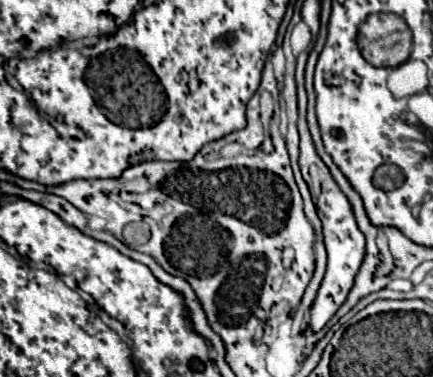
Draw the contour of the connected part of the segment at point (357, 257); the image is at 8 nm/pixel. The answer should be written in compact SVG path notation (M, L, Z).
M312 44L298 56L298 64L296 64L296 86L298 86L298 132L300 132L300 170L302 176L312 192L312 200L316 204L318 216L322 220L324 226L324 244L328 250L328 268L324 274L324 280L320 284L320 290L316 294L314 304L310 306L310 320L308 326L312 332L318 332L326 326L326 322L336 314L336 310L342 306L342 302L346 300L350 288L354 286L354 276L362 264L364 258L364 236L358 230L358 226L354 224L354 214L350 212L350 202L346 200L346 196L342 194L342 190L338 188L338 184L334 184L334 178L330 176L330 170L326 168L326 164L322 164L322 160L318 160L318 154L314 150L314 142L310 138L308 132L308 124L306 124L306 90L304 90L304 66L308 60Z

